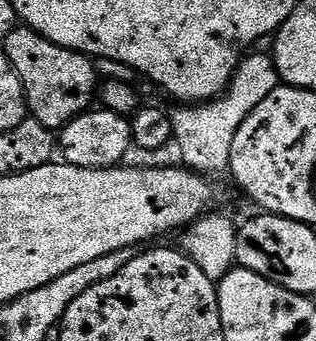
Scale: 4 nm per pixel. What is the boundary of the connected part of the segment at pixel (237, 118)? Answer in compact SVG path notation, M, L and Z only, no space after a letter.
M250 53L249 55L246 55L243 59L240 65L237 66L237 70L232 78L232 80L229 82L228 88L225 90L224 95L221 95L220 98L217 99L212 99L206 103L198 103L198 104L193 104L190 106L179 106L176 107L177 110L174 112L172 111L172 114L170 115L171 117L171 122L172 122L172 128L173 128L173 137L174 137L174 143L175 146L178 146L179 148L179 154L182 158L180 161L182 162L182 165L186 169L192 170L194 173L198 173L202 176L214 176L213 174L225 174L230 166L230 160L231 160L231 147L233 143L235 142L235 135L237 132L239 132L239 128L243 124L243 120L247 118L267 98L267 96L270 95L271 92L273 92L277 87L280 85L280 78L277 74L277 69L274 66L274 62L272 57L268 54L253 54Z

